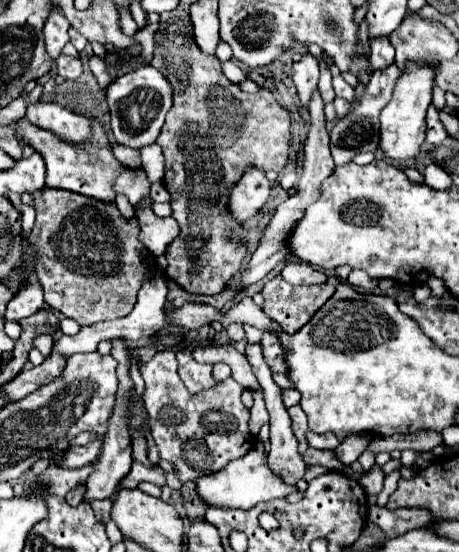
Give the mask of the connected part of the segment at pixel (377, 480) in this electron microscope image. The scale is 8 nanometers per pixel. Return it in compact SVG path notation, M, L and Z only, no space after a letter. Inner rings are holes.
M373 466L371 472L361 478L359 484L365 488L365 492L367 492L369 496L377 496L377 494L381 492L381 488L383 488L383 478L385 478L385 476L383 476L381 468L379 468L379 466Z

